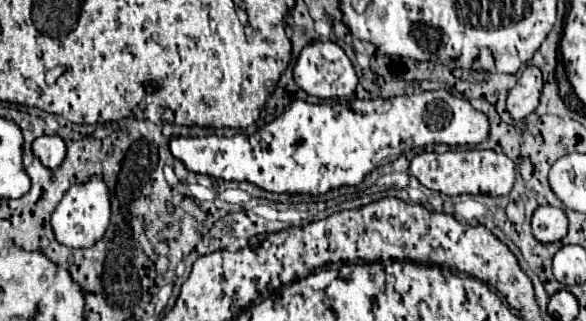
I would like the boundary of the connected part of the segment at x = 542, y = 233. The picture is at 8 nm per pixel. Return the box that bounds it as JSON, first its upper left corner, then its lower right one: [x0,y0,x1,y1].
[532,204,568,244]

